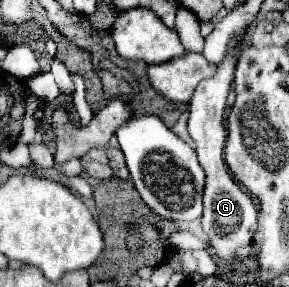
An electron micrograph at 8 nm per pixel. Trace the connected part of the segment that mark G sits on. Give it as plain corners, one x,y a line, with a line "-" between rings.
237,46
231,48
229,56
219,64
217,76
201,80
197,86
193,100
189,102
189,134
195,140
195,150
201,168
207,174
205,180
205,194
203,194
203,216
201,216
201,226
203,232
209,238
209,244
215,252
215,256
225,264
231,266
237,262
237,256
233,256
239,248
251,244
255,224
257,224
257,208
253,206
253,200
249,194
245,194
239,184
233,180
225,158
223,158
223,146
225,146
225,128
223,128
223,112
225,112
225,102
229,94
229,84
233,80
233,70
235,70
235,52

